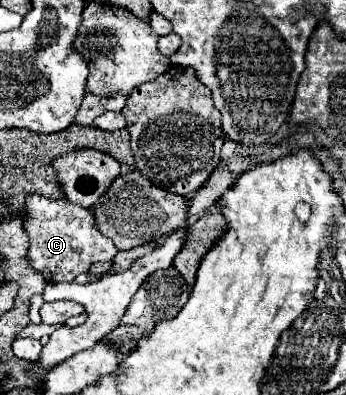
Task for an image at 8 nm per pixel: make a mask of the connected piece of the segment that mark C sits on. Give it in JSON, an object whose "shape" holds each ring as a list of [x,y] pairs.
{"shape":[[[26,194],[26,220],[24,230],[28,234],[28,264],[44,276],[46,282],[74,282],[82,272],[88,272],[92,264],[106,262],[116,256],[112,240],[100,234],[92,212],[62,200],[52,200],[42,194]]]}

